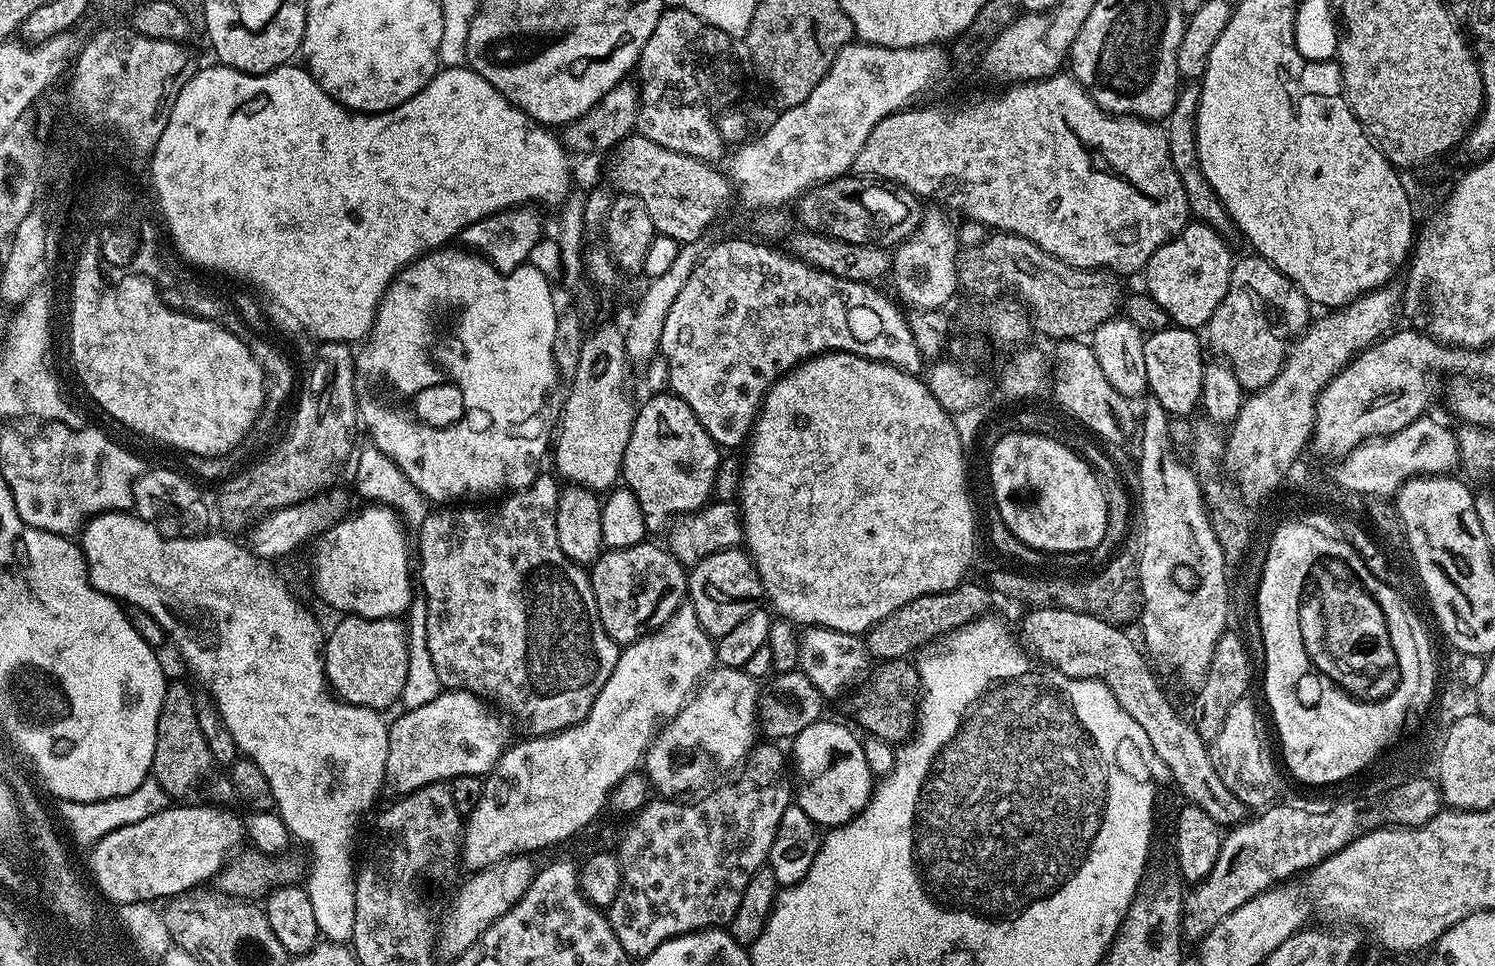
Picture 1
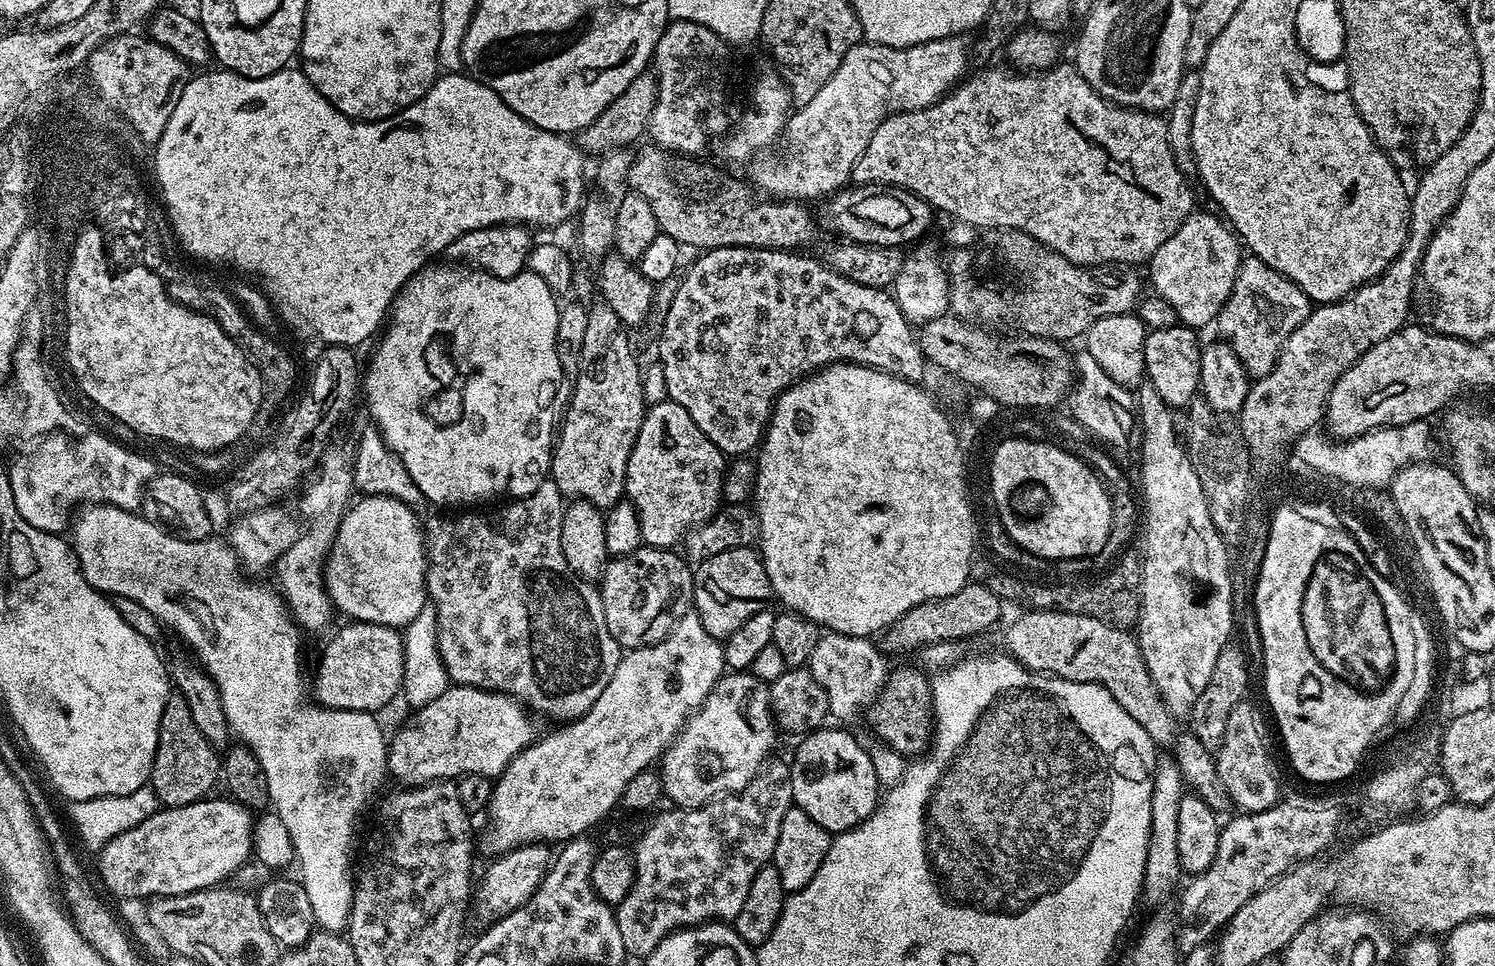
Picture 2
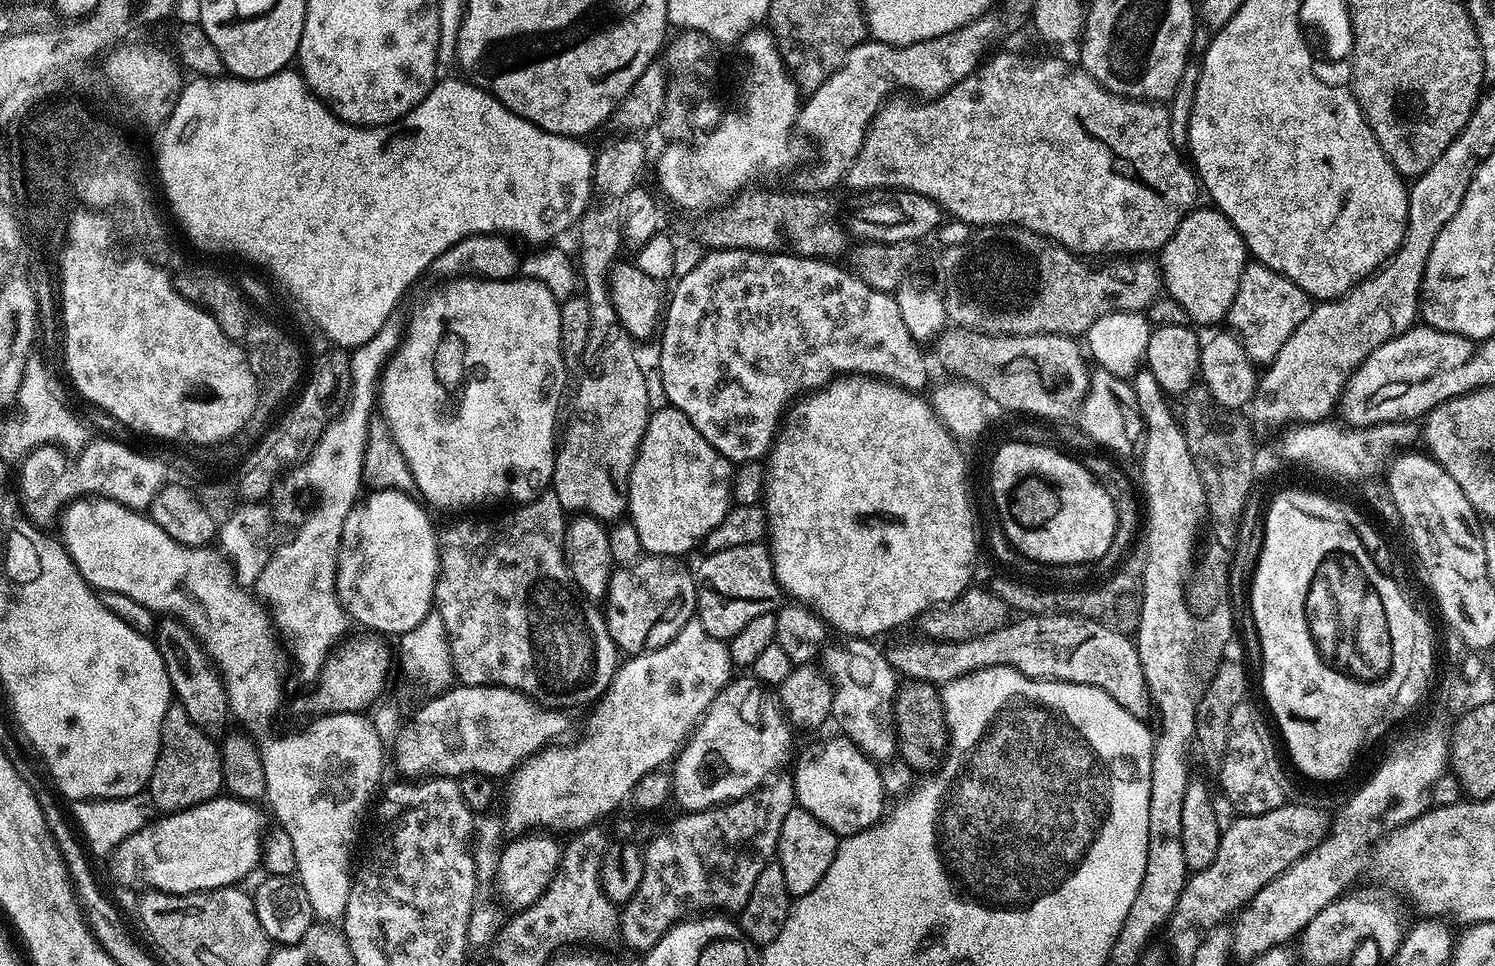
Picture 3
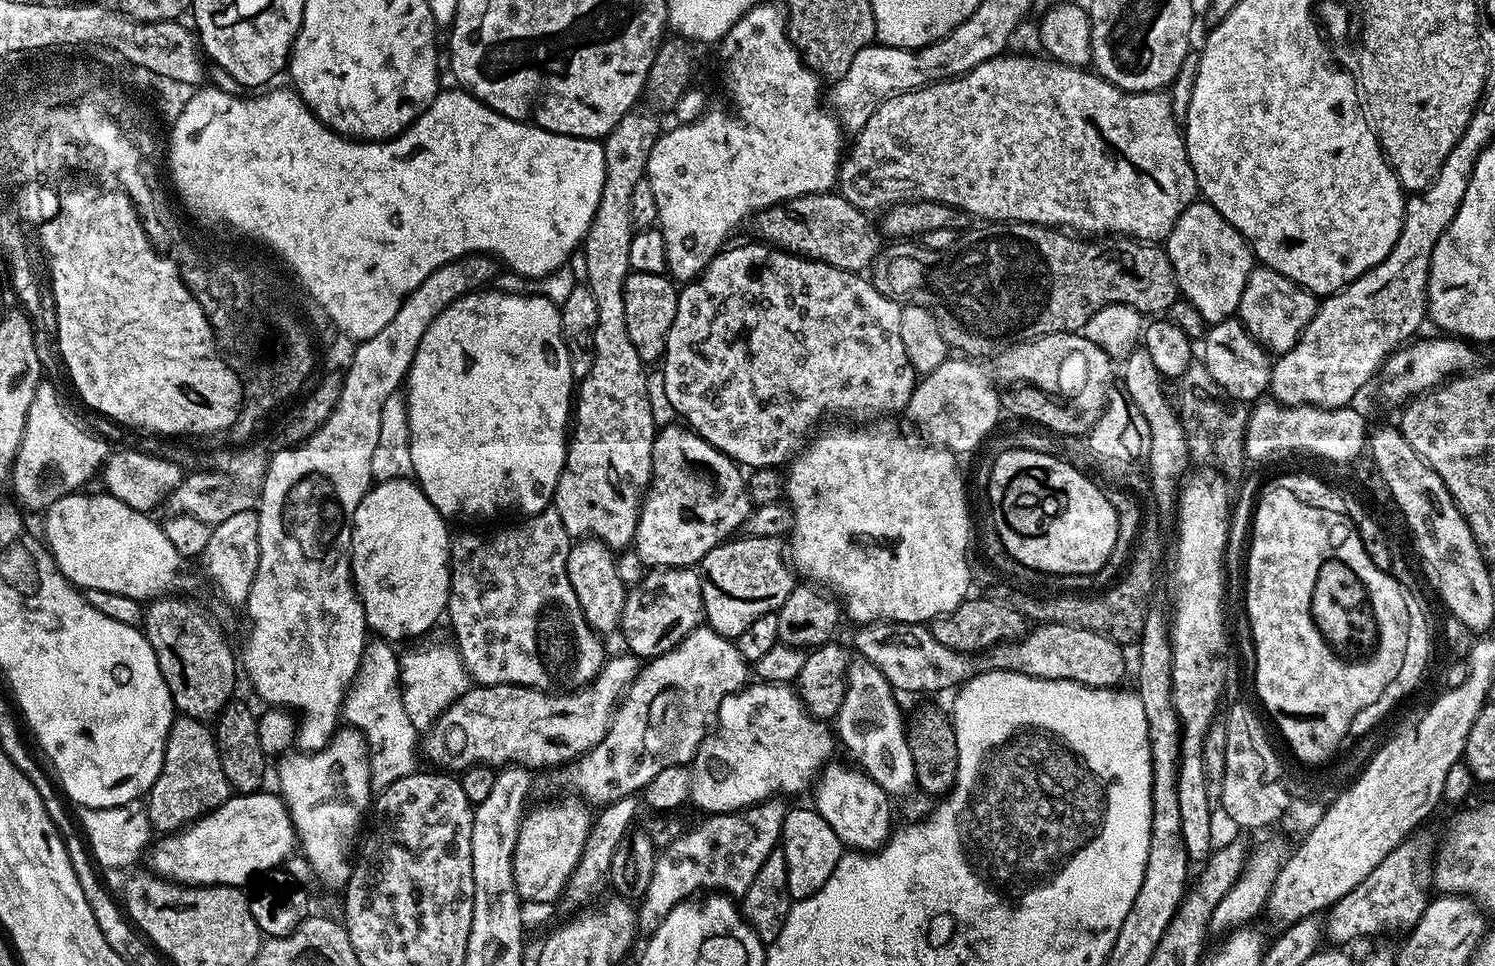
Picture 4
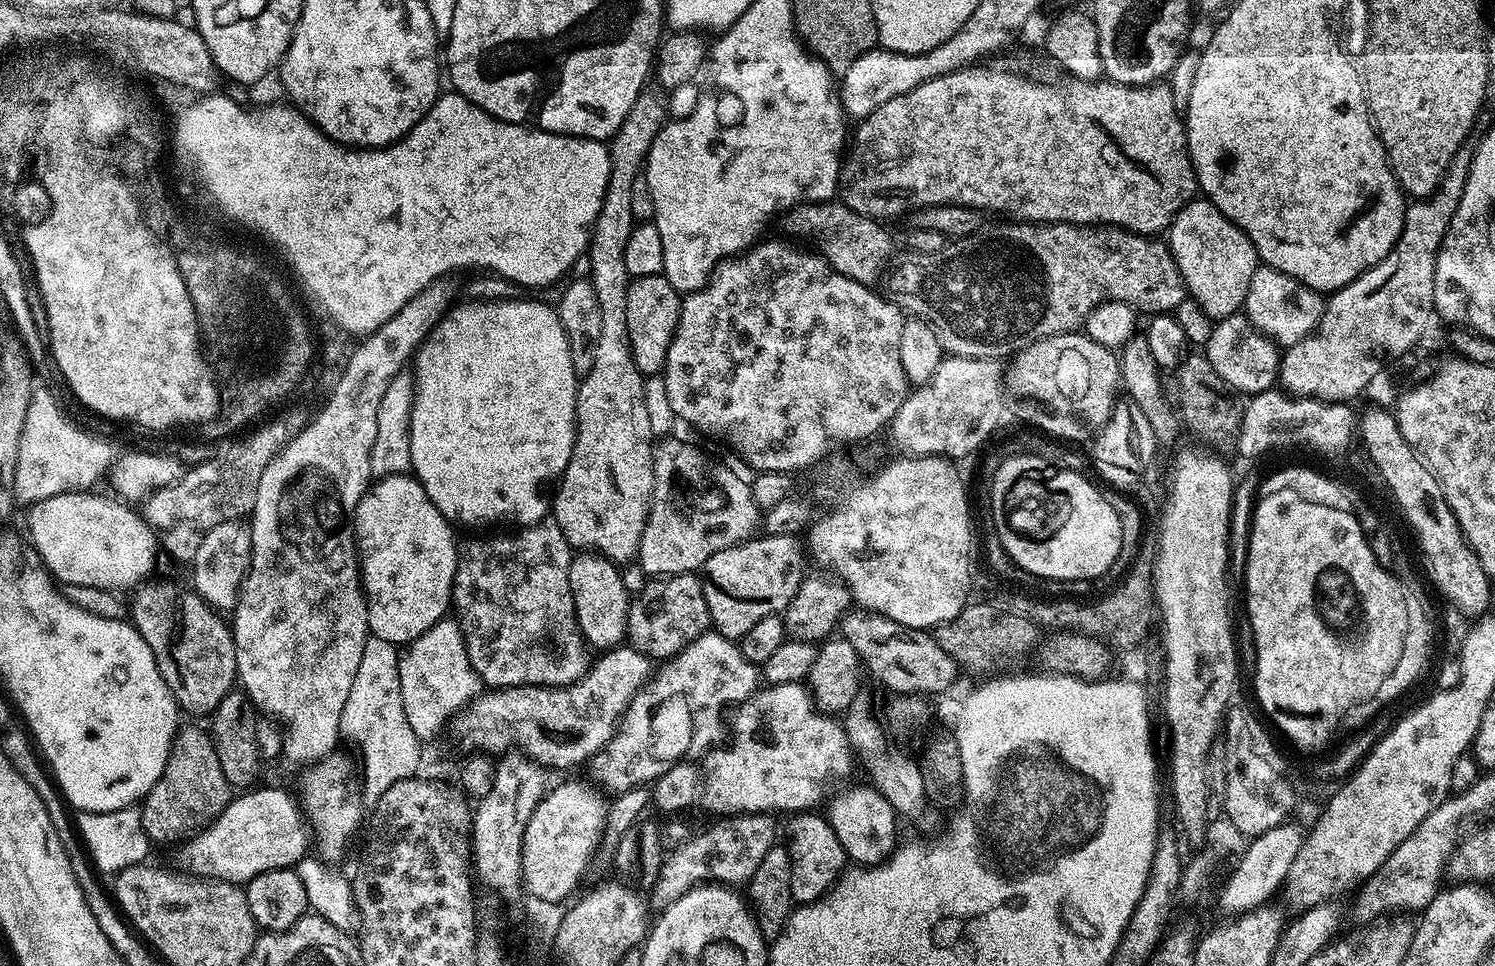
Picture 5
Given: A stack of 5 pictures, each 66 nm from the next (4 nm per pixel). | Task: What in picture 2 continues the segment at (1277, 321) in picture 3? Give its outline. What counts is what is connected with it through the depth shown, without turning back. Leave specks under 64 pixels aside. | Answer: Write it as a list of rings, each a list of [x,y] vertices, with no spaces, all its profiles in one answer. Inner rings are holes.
[[[1248,258],[1241,263],[1234,282],[1234,290],[1230,294],[1230,298],[1226,298],[1222,310],[1216,315],[1214,328],[1220,331],[1219,339],[1223,343],[1229,344],[1234,350],[1234,354],[1238,354],[1238,358],[1244,369],[1247,370],[1249,377],[1259,378],[1270,374],[1270,370],[1274,370],[1280,357],[1280,348],[1294,327],[1294,320],[1283,316],[1276,308],[1300,308],[1303,304],[1306,304],[1306,297],[1293,280],[1286,278],[1281,272],[1266,266],[1258,259]]]

